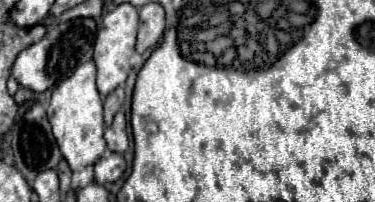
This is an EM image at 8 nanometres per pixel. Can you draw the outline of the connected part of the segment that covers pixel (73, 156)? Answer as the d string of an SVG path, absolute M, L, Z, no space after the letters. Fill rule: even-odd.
M94 61L80 65L68 79L64 79L52 91L52 99L50 99L46 113L48 113L56 143L58 143L58 147L72 171L82 171L84 167L94 165L102 157L102 153L106 149L106 141L102 137L102 133L104 133L102 99L96 89Z

